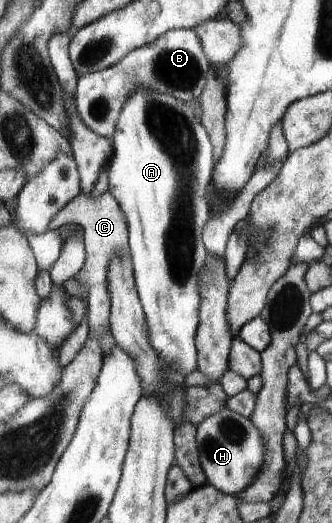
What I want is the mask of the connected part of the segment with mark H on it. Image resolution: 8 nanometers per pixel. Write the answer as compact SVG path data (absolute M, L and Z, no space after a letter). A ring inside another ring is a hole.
M228 408L209 414L196 425L198 457L206 482L228 495L237 495L253 482L265 462L265 442L249 418Z

